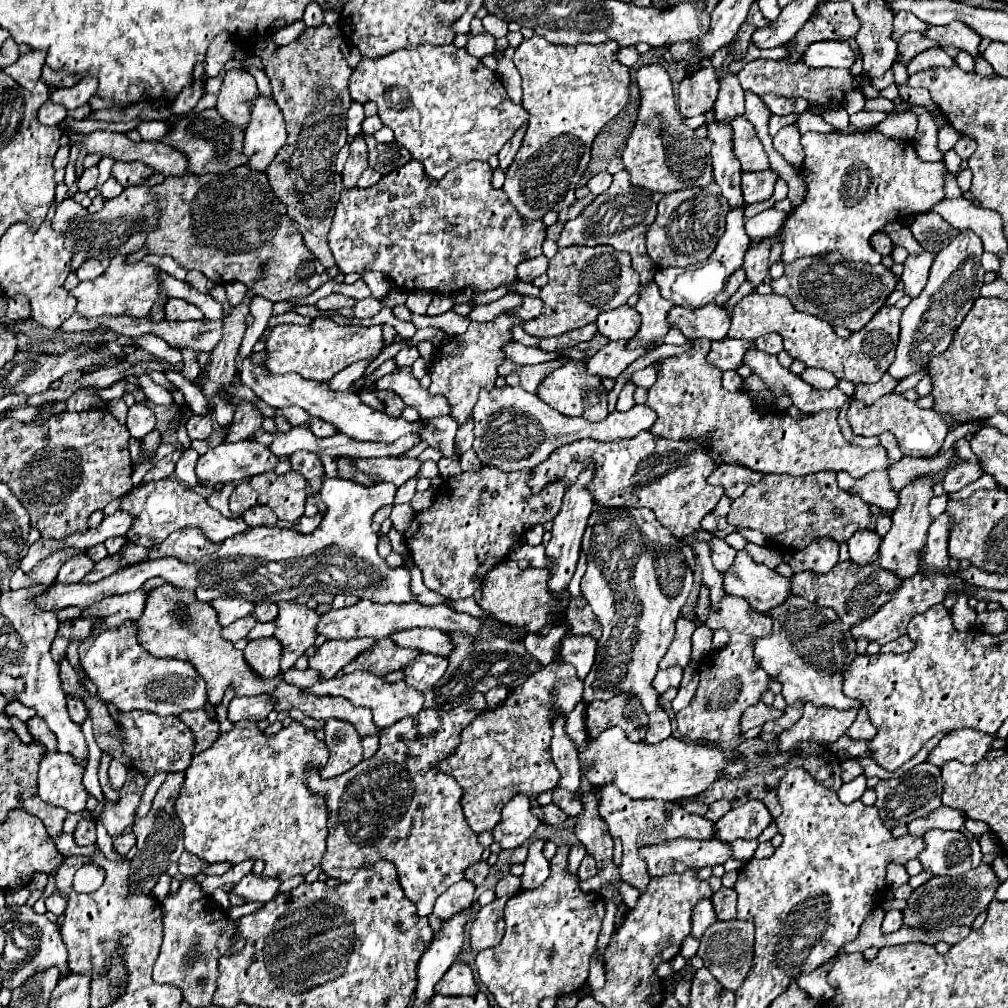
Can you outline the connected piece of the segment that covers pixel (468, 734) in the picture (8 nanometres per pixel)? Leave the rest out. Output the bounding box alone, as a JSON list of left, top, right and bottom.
[437,661,583,835]

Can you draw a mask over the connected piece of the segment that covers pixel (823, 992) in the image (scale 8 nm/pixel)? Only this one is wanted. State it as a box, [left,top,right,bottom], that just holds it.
[797,961,835,1001]

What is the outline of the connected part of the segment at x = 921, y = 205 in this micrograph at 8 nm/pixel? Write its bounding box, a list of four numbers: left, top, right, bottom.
[769,133,943,265]

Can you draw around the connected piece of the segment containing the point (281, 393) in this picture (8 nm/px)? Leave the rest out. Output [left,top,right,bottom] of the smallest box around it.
[237,357,427,445]

